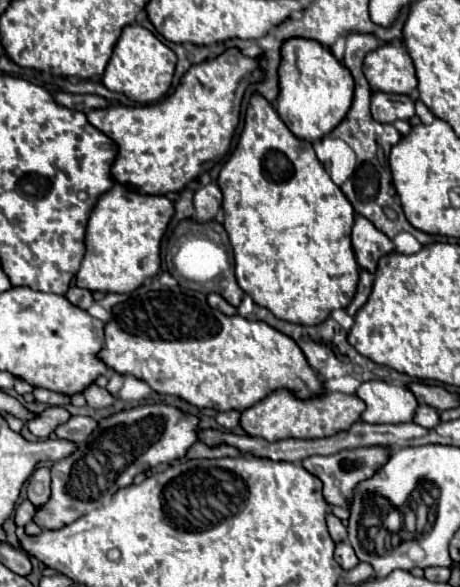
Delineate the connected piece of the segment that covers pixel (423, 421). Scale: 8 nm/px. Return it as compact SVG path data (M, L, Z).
M420 405L414 415L414 423L422 425L422 427L436 427L440 423L440 413L434 407Z

